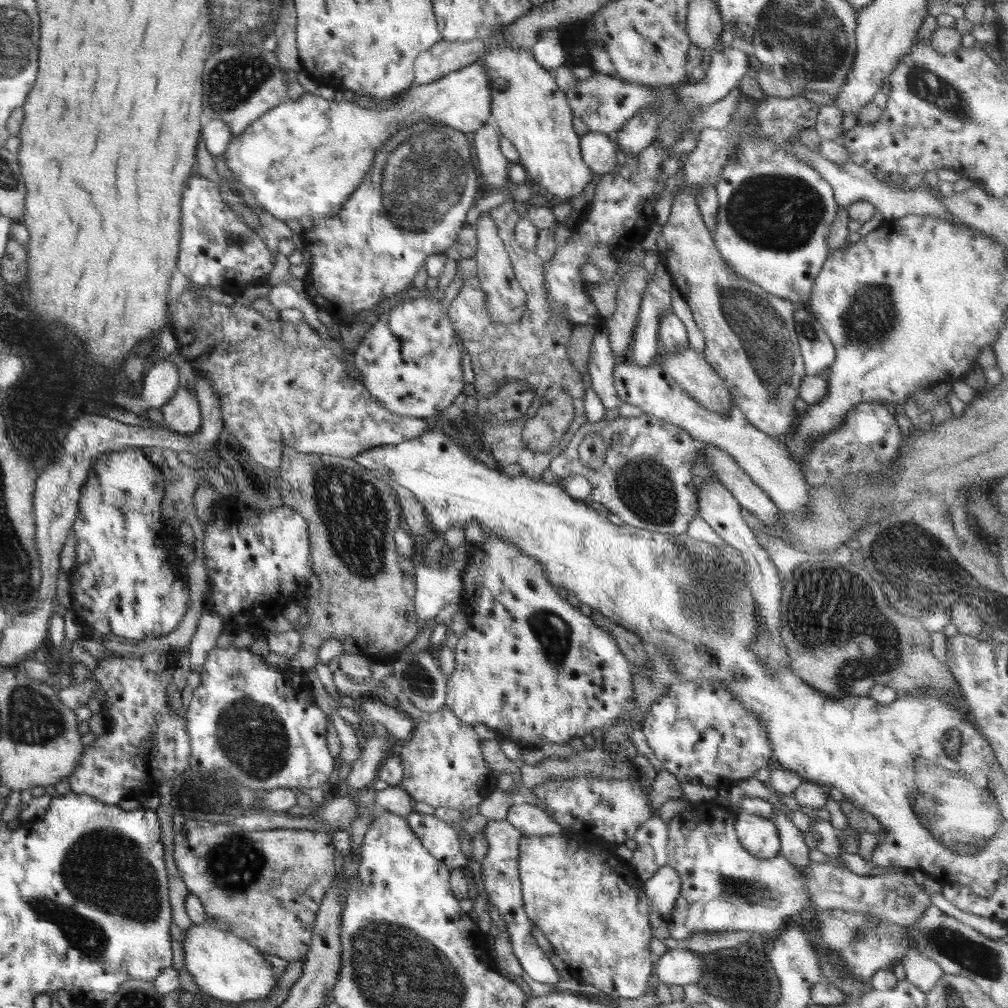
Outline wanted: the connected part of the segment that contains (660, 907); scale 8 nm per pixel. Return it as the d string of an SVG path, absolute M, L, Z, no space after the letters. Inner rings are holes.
M668 864L660 867L644 882L644 892L650 900L651 909L666 918L675 908L680 889L678 872Z

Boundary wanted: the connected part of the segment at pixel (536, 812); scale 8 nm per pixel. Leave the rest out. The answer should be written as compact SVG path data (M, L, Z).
M512 805L509 808L508 822L516 827L522 836L555 836L563 835L563 826L547 814L543 808L530 805Z

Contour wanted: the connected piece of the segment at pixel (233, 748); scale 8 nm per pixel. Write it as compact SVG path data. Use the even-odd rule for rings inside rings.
M214 647L200 671L200 684L193 690L186 711L186 734L190 740L190 767L204 772L226 770L240 784L260 793L288 788L307 790L327 788L328 780L336 770L335 758L328 750L326 730L329 714L316 703L308 706L308 677L290 667L274 669L265 657L256 655L250 648Z

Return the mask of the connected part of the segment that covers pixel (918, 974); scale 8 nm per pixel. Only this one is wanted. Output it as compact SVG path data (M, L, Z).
M908 950L906 956L902 956L901 964L905 968L906 980L925 993L944 975L940 964L936 964L934 960L926 958L916 950Z

